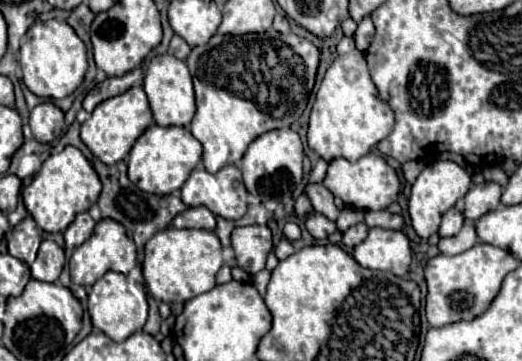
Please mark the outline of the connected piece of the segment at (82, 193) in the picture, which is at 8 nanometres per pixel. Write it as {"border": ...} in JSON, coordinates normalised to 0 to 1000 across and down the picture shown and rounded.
{"border":[[[126,407],[123,418],[96,429],[65,501],[42,524],[42,551],[69,623],[92,645],[119,645],[149,590],[169,584],[195,529],[188,479],[149,407]]]}

